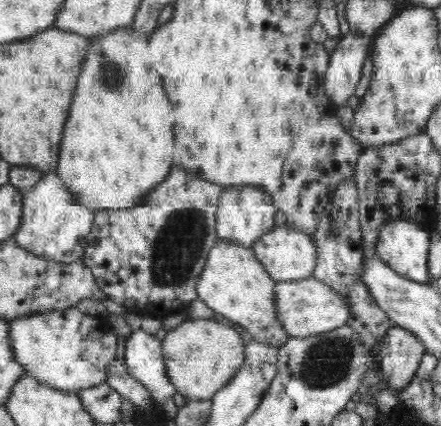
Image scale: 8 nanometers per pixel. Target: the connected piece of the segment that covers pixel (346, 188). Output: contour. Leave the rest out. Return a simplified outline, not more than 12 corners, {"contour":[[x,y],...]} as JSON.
{"contour":[[354,176],[312,234],[312,277],[350,296],[347,325],[372,352],[392,326],[362,281]]}

